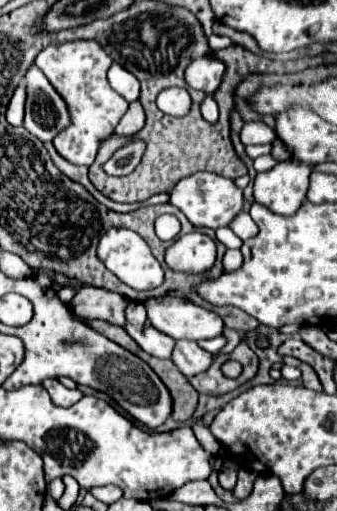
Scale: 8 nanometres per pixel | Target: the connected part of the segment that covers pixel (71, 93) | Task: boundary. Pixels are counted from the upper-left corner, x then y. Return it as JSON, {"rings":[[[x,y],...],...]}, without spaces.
{"rings":[[[66,41],[48,45],[36,57],[36,65],[66,101],[70,113],[70,125],[54,137],[56,151],[74,165],[90,167],[96,159],[98,141],[108,137],[128,111],[128,101],[122,99],[122,95],[118,95],[106,81],[106,71],[112,65],[112,59],[98,41]]]}

